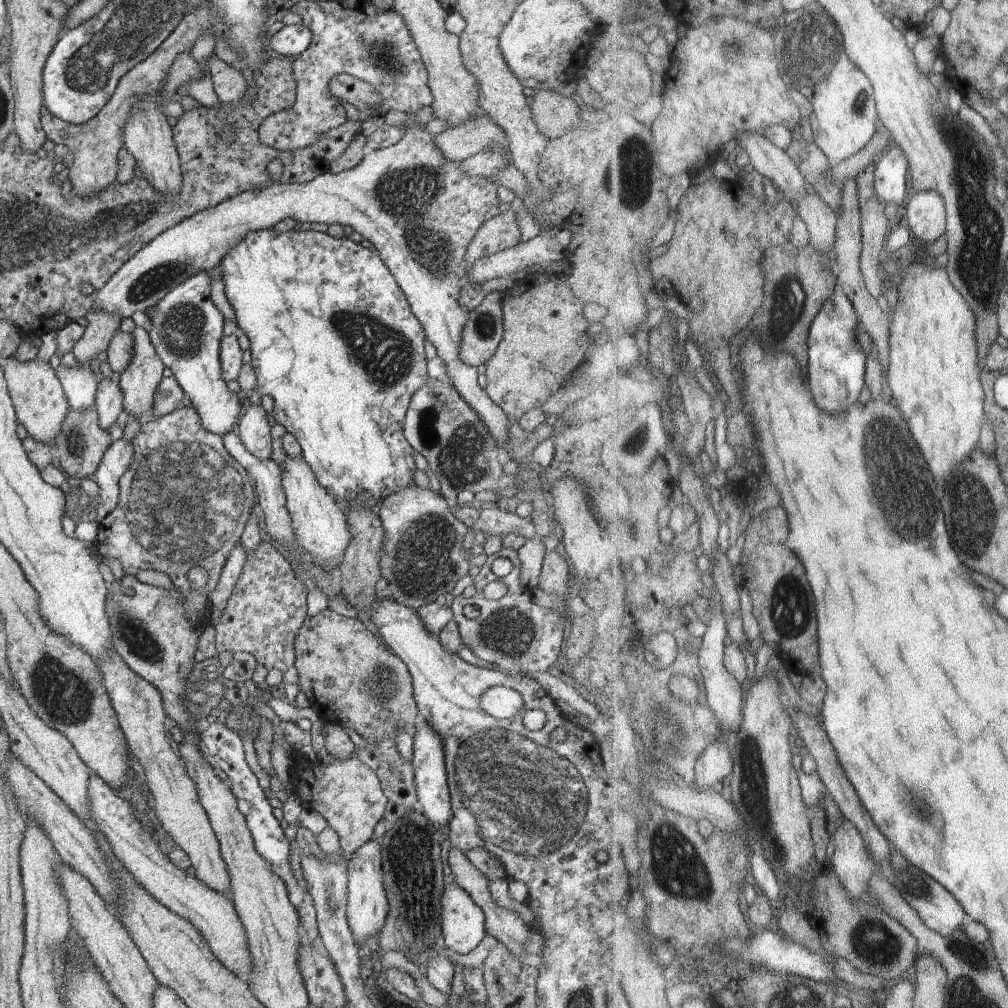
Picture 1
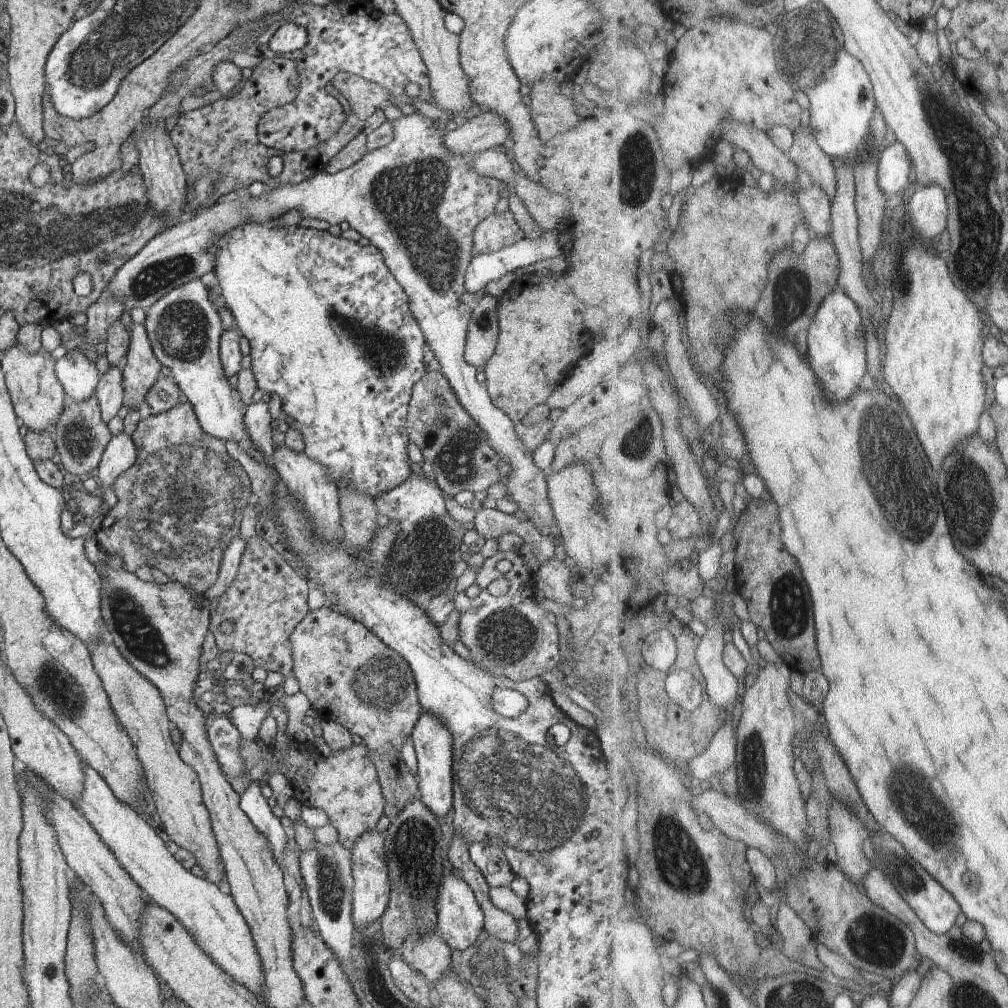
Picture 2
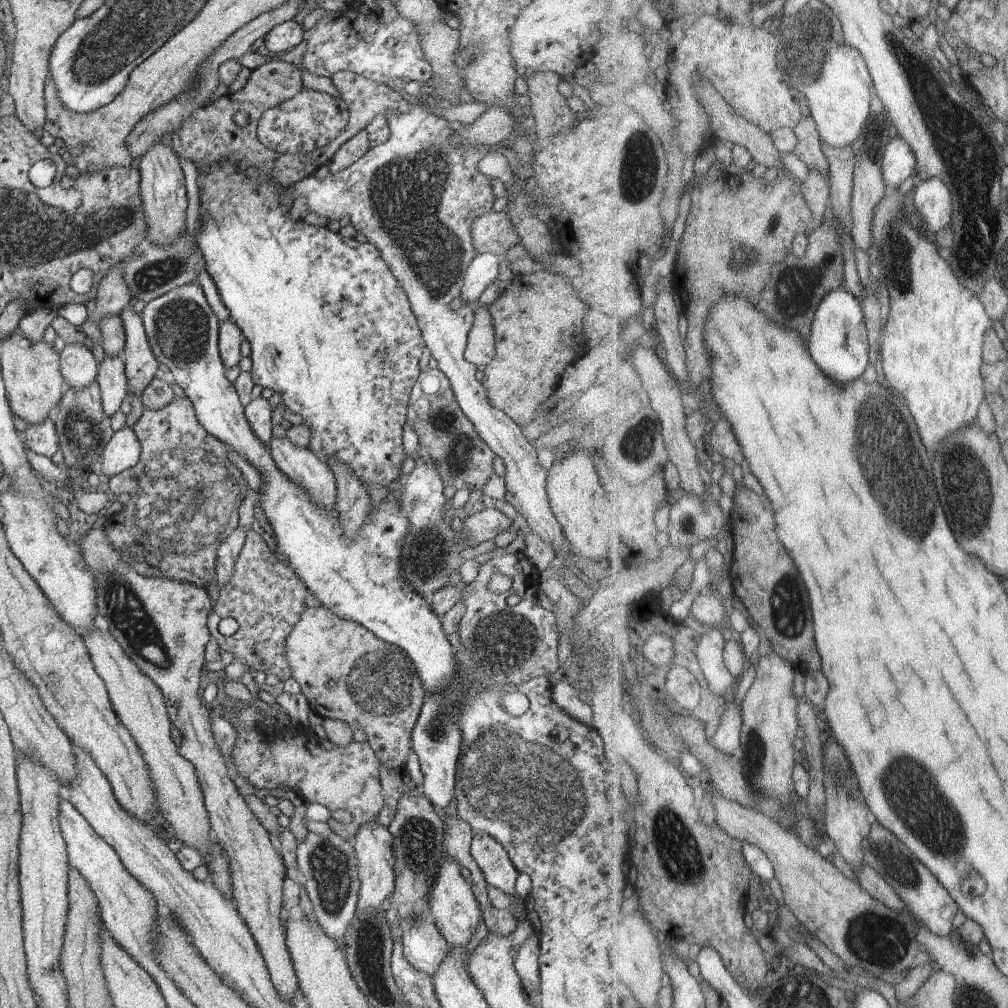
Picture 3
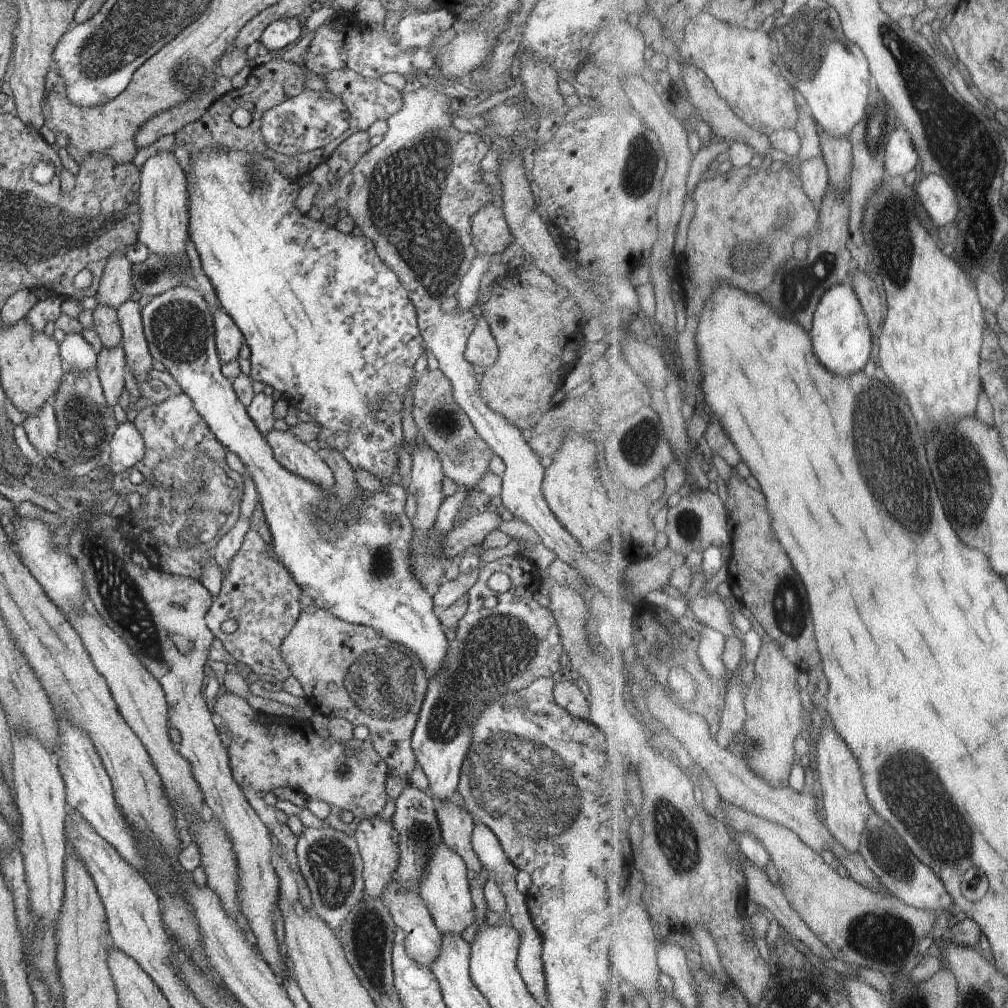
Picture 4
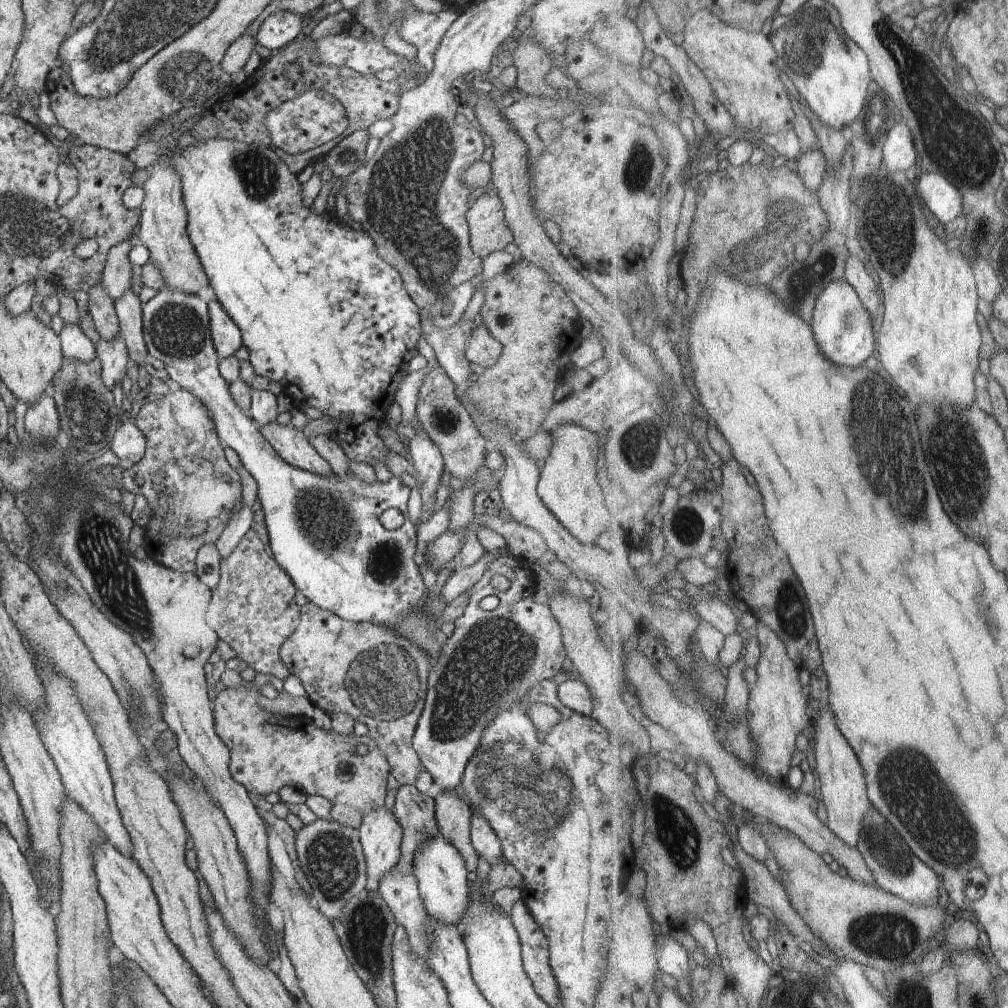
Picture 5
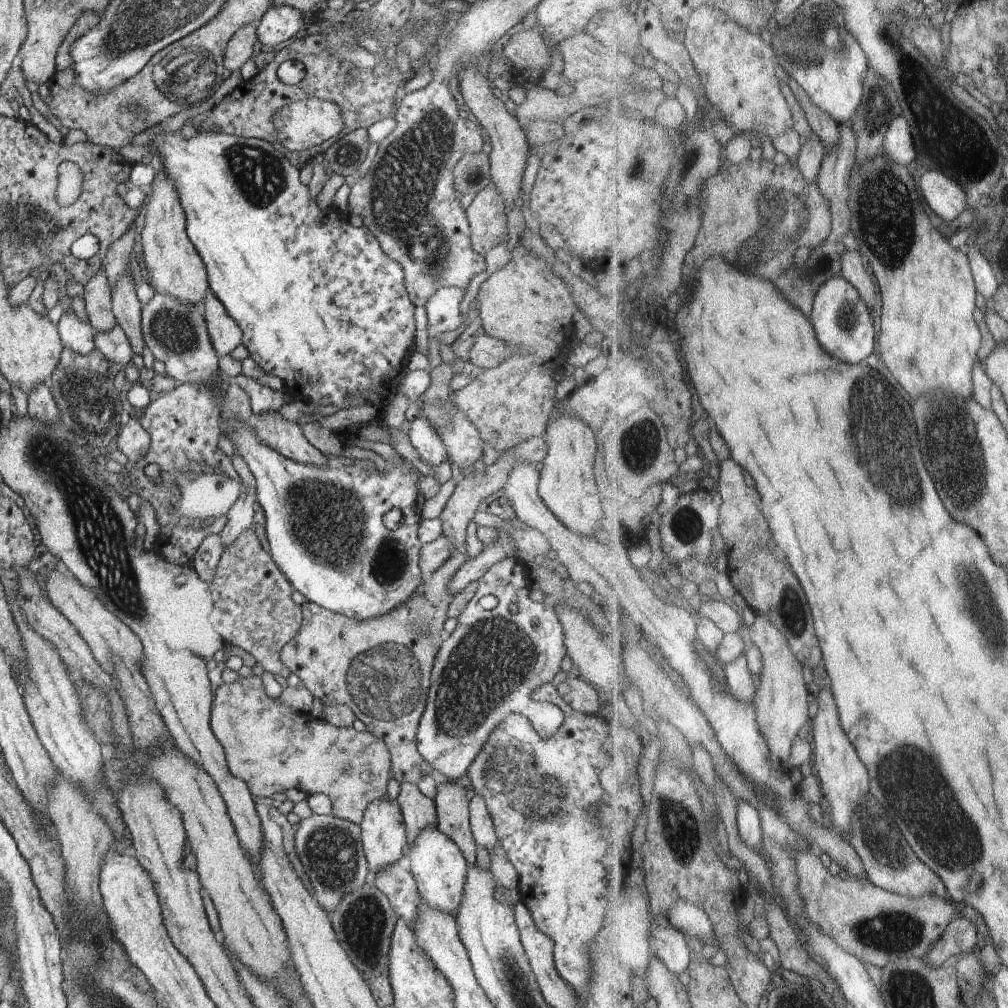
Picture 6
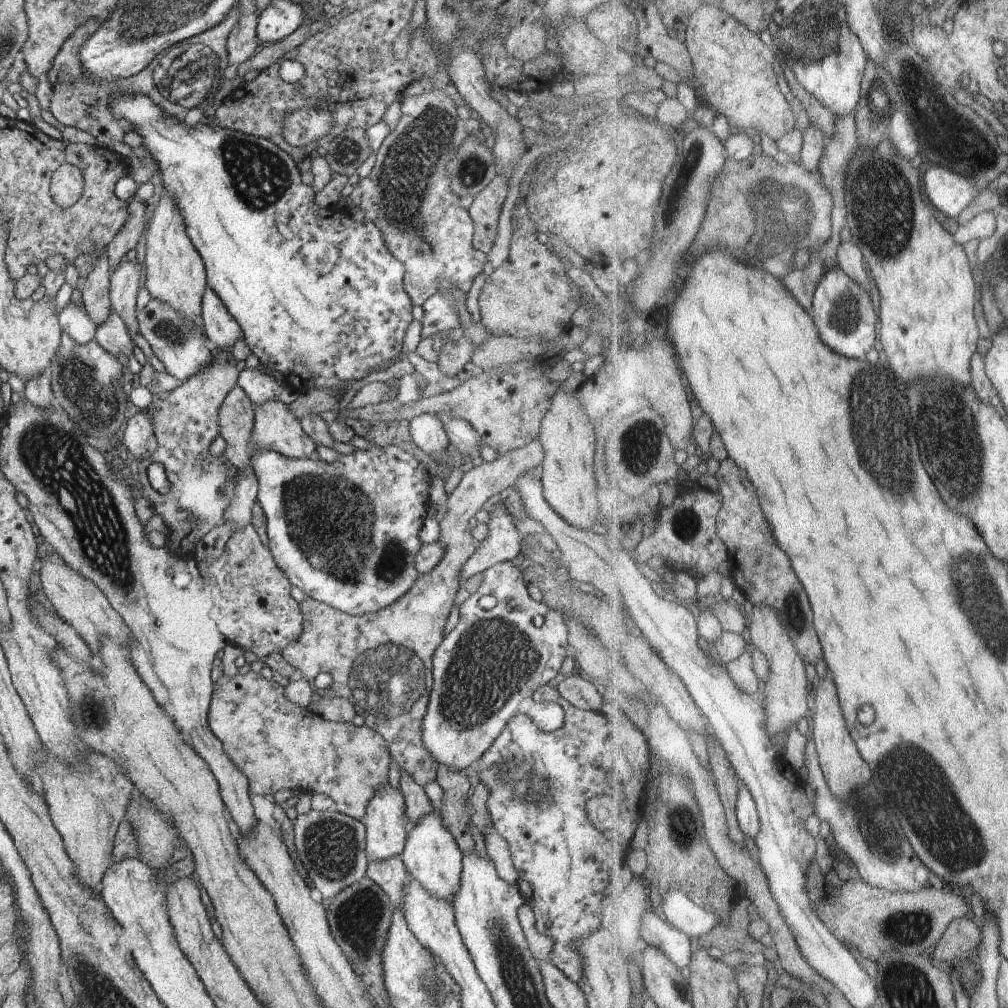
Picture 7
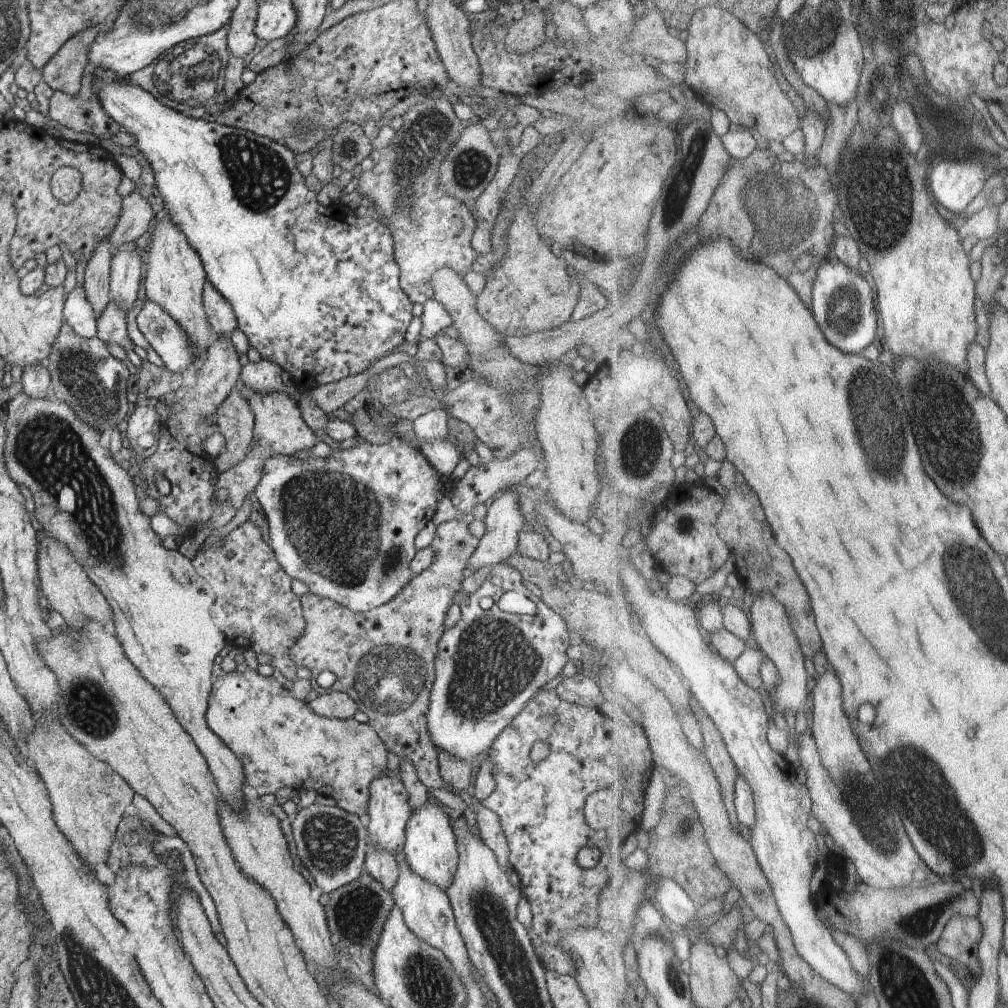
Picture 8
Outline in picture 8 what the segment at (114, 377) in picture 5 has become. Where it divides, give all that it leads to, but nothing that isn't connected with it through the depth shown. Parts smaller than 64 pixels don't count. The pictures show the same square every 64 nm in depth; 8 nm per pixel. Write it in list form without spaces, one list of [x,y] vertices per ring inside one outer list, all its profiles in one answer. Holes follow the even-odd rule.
[[[111,300],[107,304],[107,307],[104,308],[104,310],[97,317],[97,337],[100,338],[100,340],[103,340],[106,346],[108,346],[108,343],[111,342],[119,344],[125,350],[134,348],[128,337],[128,328],[126,327],[126,321],[124,320],[125,316],[125,310],[120,307],[119,304],[116,304]]]

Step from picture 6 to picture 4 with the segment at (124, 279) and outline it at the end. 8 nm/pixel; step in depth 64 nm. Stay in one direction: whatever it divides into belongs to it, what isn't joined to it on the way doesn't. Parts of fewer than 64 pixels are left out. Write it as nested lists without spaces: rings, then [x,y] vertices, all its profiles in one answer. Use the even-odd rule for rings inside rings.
[[[128,299],[115,308],[121,326],[121,342],[125,350],[127,364],[137,381],[146,380],[148,370],[152,368],[153,356],[150,354],[143,329],[141,308],[137,301]]]

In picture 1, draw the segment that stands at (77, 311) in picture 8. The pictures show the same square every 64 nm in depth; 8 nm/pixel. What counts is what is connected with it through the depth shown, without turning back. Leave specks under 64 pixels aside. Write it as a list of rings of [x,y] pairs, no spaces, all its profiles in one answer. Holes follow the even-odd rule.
[[[60,363],[55,372],[70,408],[83,411],[95,404],[98,380],[89,364],[68,367]]]

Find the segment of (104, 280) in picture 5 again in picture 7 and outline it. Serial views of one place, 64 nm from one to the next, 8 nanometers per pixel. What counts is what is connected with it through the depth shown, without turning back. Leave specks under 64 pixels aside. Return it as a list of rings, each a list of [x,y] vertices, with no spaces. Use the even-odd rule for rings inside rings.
[[[132,196],[126,202],[128,218],[105,248],[112,271],[121,258],[126,256],[129,250],[135,248],[146,226],[146,203],[135,200]]]

